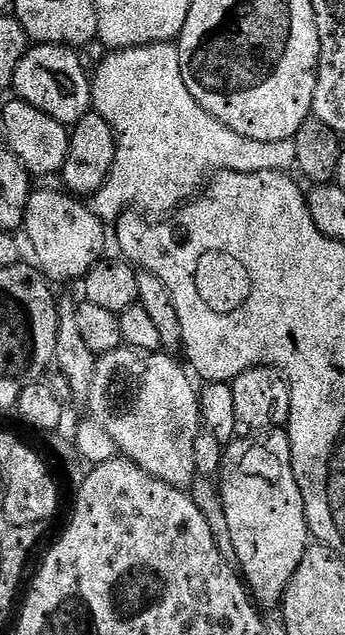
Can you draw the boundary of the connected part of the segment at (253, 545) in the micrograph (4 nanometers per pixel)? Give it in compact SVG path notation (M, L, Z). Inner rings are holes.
M281 428L249 437L238 437L225 446L223 453L226 454L222 457L220 492L232 535L232 545L236 551L237 568L244 578L247 590L259 606L277 606L292 575L296 575L296 567L300 567L300 559L304 559L307 545L312 541L310 528L306 522L304 499L300 495L300 487L296 483L296 475L290 462L289 432Z

